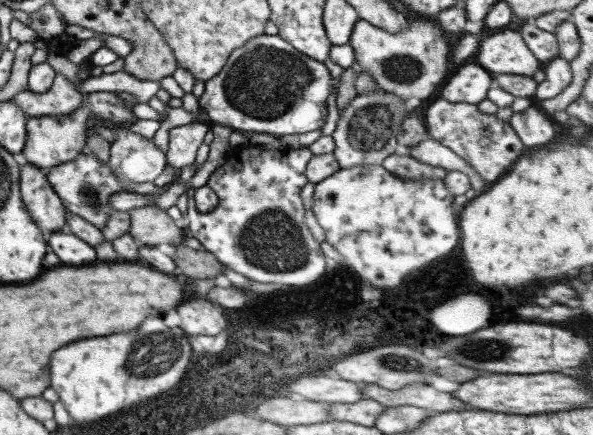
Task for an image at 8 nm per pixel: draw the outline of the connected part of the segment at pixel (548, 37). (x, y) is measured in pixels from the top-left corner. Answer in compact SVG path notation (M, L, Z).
M526 21L520 32L528 48L543 65L559 56L560 49L555 33L538 28L533 21Z

